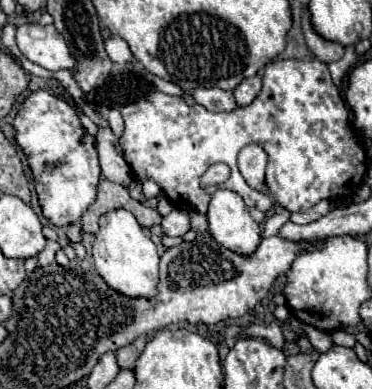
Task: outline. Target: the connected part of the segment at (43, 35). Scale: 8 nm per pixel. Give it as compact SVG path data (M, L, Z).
M23 24L17 28L17 46L19 50L35 64L57 72L61 68L73 72L75 60L69 54L69 48L63 36L55 30L55 26L41 24Z

